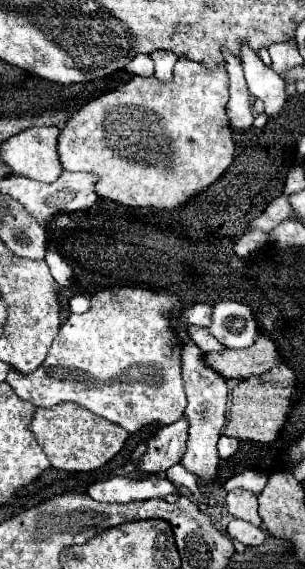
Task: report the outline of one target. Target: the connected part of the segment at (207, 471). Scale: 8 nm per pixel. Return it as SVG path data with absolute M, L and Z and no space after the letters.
M192 340L182 348L182 378L184 378L186 396L188 396L186 418L190 422L188 446L186 446L186 454L182 458L182 466L188 472L198 474L202 482L210 482L216 476L216 468L218 468L218 460L220 460L216 442L218 442L222 426L224 426L224 412L226 412L226 402L228 402L226 378L220 378L220 374L216 374L210 366L204 366L202 352L198 350L198 346Z

